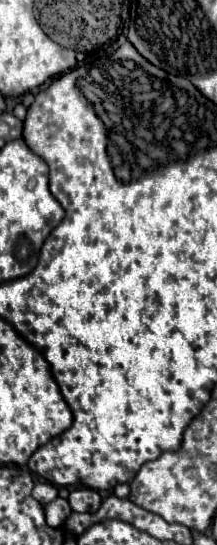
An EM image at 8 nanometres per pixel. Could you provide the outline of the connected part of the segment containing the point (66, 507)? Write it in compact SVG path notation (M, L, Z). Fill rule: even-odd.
M57 497L57 499L51 501L51 503L47 503L43 509L45 509L47 525L53 527L53 529L61 529L61 527L65 527L67 517L73 513L69 501L67 501L67 499L61 499L61 497Z

